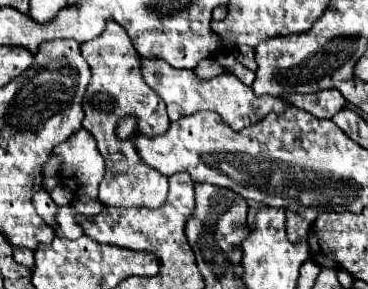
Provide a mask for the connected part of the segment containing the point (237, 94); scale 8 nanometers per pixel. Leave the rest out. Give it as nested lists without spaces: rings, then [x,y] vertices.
[[[142,58],[142,76],[144,76],[146,84],[166,102],[170,122],[176,122],[182,116],[188,116],[188,114],[194,114],[200,110],[214,110],[234,130],[242,130],[250,124],[260,122],[270,112],[280,114],[290,108],[290,104],[280,100],[279,97],[254,96],[252,88],[242,84],[234,74],[220,74],[212,80],[198,80],[192,70],[174,70],[166,62]]]

